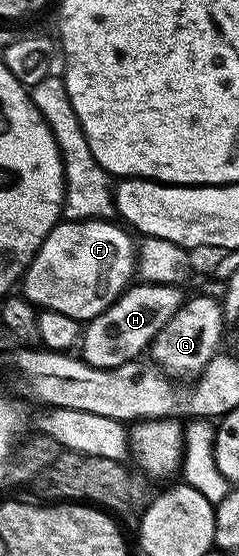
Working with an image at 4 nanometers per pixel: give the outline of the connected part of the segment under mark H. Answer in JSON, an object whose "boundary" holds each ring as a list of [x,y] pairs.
{"boundary":[[[159,283],[130,284],[129,288],[99,314],[95,320],[84,326],[79,342],[79,356],[91,367],[110,369],[128,361],[136,361],[153,344],[155,335],[167,327],[171,315],[187,300],[187,293],[180,284],[160,285]]]}

